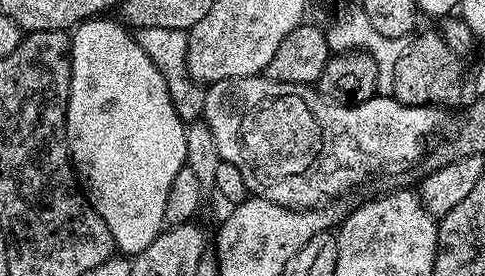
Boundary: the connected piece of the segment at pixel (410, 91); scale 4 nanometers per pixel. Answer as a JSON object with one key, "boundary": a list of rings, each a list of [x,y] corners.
{"boundary":[[[436,30],[419,35],[406,46],[403,57],[399,57],[399,65],[395,65],[392,98],[403,105],[448,109],[452,103],[460,101],[461,86],[467,83],[467,75],[461,72],[462,56],[451,53],[451,45],[447,45]]]}

